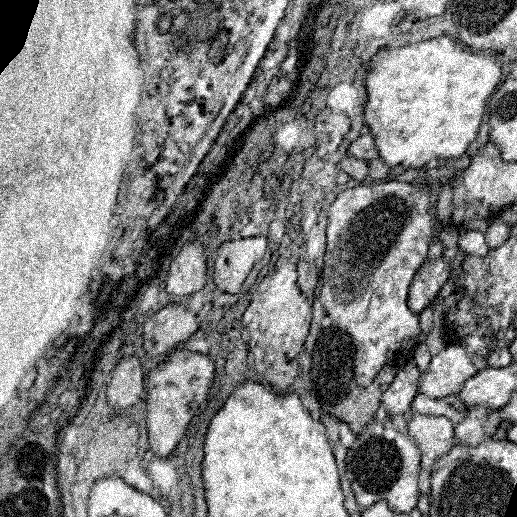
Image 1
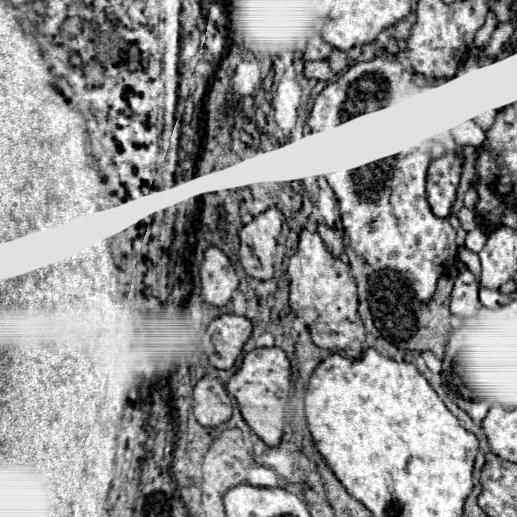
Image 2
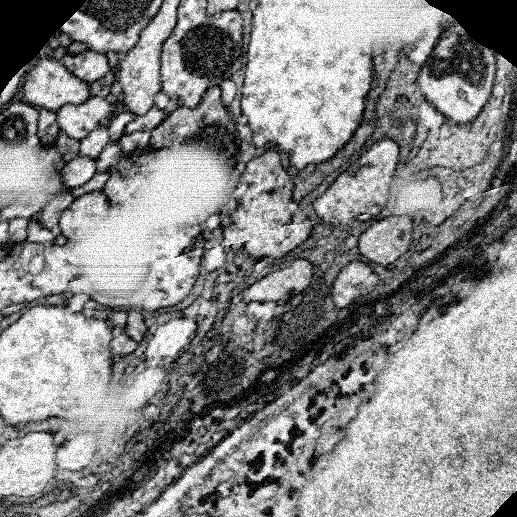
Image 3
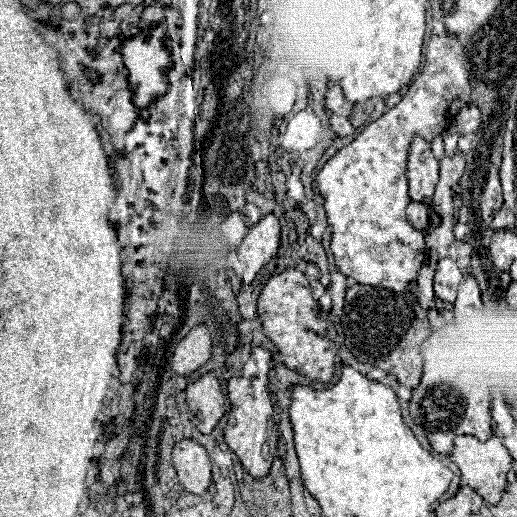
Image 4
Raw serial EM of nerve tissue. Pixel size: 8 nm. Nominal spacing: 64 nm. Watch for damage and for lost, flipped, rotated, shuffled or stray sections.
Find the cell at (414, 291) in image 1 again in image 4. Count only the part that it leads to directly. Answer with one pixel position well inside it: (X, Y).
(423, 168)

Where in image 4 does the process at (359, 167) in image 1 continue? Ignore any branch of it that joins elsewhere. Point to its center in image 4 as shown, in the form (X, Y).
(343, 127)

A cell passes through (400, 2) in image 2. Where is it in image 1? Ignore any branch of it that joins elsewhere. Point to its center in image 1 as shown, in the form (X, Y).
(427, 99)

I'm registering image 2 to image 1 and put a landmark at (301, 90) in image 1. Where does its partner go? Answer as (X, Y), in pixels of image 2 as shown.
(236, 31)

